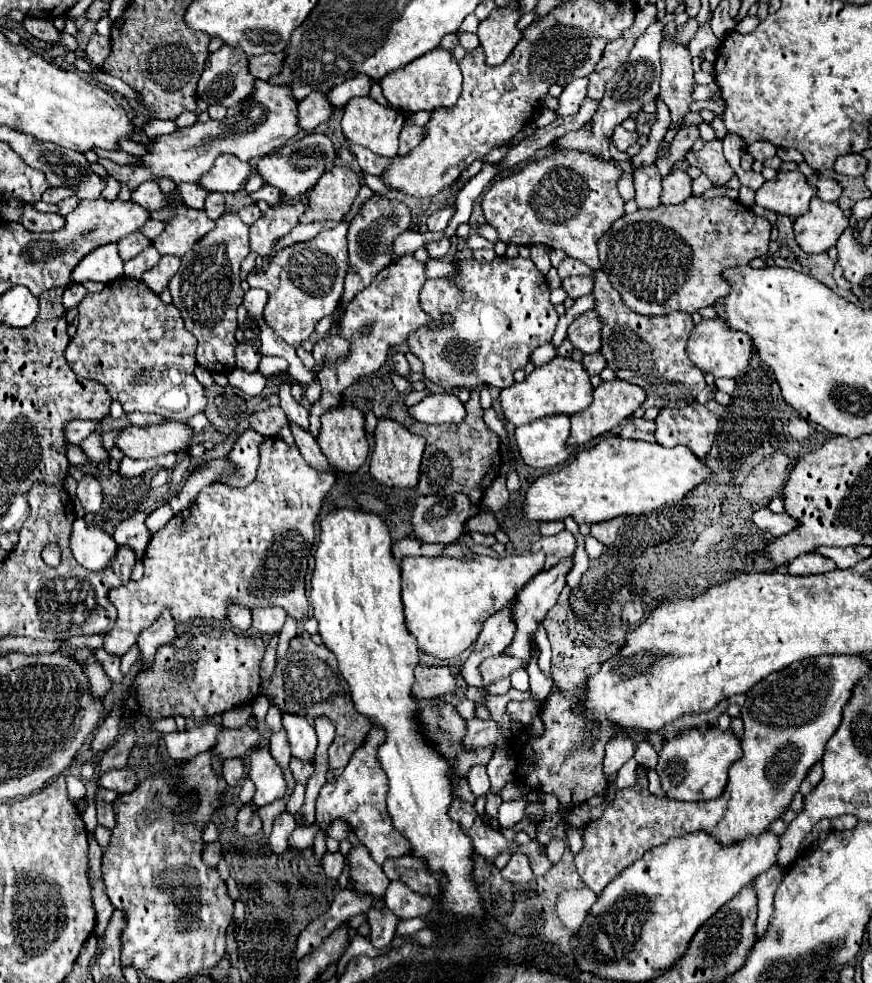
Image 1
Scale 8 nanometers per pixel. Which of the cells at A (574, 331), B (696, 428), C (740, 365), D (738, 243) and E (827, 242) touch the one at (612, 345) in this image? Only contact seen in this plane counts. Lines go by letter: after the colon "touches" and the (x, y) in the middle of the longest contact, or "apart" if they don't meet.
A: touches (601, 336)
B: touches (677, 407)
C: touches (687, 354)
D: touches (637, 311)
E: apart

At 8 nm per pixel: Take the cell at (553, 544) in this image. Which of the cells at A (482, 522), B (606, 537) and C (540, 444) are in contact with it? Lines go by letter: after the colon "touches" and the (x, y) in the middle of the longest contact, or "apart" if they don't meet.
A: apart
B: apart
C: apart

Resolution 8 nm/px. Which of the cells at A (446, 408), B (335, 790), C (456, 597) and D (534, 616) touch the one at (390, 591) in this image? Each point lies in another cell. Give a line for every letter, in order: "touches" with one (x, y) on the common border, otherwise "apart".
A: apart
B: touches (388, 789)
C: touches (402, 609)
D: apart

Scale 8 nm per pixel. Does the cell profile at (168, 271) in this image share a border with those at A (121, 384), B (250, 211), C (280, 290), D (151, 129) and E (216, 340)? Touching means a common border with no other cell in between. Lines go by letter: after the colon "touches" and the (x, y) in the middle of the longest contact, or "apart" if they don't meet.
A: touches (149, 287)
B: apart
C: apart
D: apart
E: touches (175, 273)

